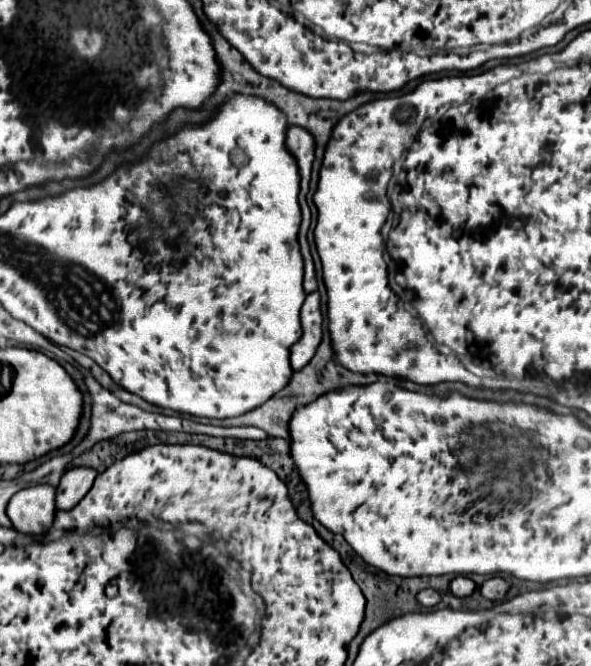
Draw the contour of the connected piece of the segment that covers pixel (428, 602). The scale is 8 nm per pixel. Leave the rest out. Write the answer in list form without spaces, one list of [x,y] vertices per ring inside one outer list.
[[[424,589],[420,591],[420,597],[418,601],[424,605],[424,607],[434,607],[440,603],[440,593],[436,589]]]

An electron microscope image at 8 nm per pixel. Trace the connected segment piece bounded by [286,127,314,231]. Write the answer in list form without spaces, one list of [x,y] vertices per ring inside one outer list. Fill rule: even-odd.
[[[288,129],[286,131],[286,149],[292,153],[292,157],[298,163],[300,169],[300,207],[302,207],[302,231],[308,229],[310,225],[310,209],[306,205],[306,193],[308,193],[308,183],[310,183],[310,171],[312,171],[312,161],[314,161],[314,145],[312,137],[304,133],[304,129]]]

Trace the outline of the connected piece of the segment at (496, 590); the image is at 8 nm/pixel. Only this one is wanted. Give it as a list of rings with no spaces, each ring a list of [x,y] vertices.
[[[492,577],[492,579],[488,579],[488,581],[482,583],[480,593],[482,593],[486,599],[490,599],[490,601],[498,601],[498,599],[502,599],[502,597],[506,595],[508,587],[510,587],[510,583],[508,583],[506,579],[502,579],[502,577]]]

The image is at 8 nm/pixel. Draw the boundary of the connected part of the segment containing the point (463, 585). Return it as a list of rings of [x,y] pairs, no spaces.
[[[454,577],[452,583],[450,583],[450,591],[456,595],[456,597],[466,597],[474,591],[474,581],[468,579],[468,577]]]

